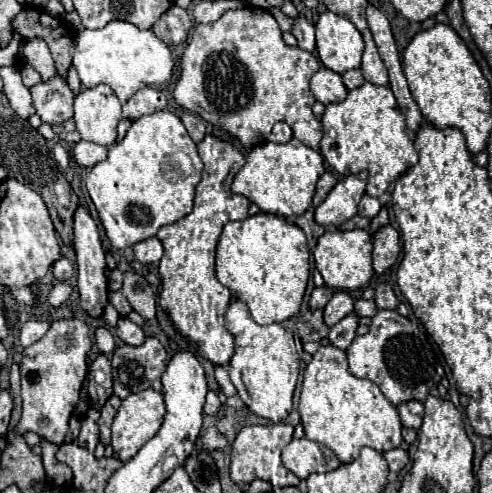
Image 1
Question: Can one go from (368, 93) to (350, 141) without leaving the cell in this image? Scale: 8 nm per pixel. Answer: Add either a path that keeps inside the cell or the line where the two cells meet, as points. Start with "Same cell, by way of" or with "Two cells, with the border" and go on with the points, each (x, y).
Same cell, by way of (360, 98)

